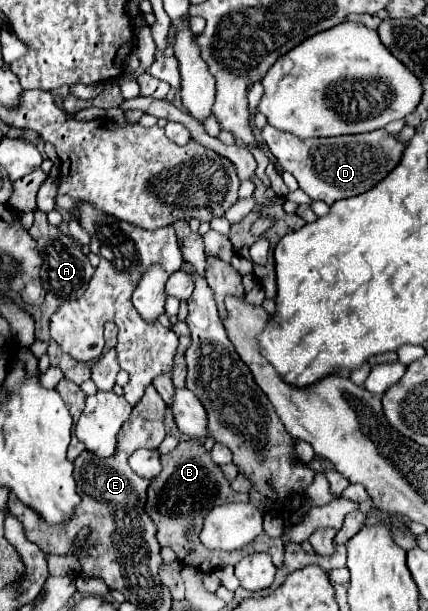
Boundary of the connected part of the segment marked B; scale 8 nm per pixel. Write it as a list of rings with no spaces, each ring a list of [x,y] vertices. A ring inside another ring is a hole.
[[[189,439],[189,441],[181,441],[177,445],[175,451],[161,455],[161,463],[163,463],[163,471],[159,477],[155,477],[149,485],[147,491],[147,513],[153,519],[153,523],[157,525],[157,541],[163,547],[171,547],[177,555],[179,561],[185,561],[185,565],[189,567],[199,567],[199,571],[203,573],[211,573],[217,567],[223,565],[235,565],[245,553],[253,553],[253,551],[265,551],[275,555],[275,563],[281,559],[283,555],[283,539],[275,537],[275,553],[273,549],[265,547],[265,543],[259,543],[259,549],[255,549],[255,543],[249,549],[239,549],[233,553],[227,551],[209,551],[199,543],[199,531],[203,525],[205,515],[223,503],[231,503],[231,501],[249,501],[249,495],[239,495],[231,489],[229,479],[223,475],[221,467],[217,463],[213,463],[211,453],[203,447],[203,443],[199,443],[197,439]],[[187,527],[193,527],[193,531],[187,533]]]

